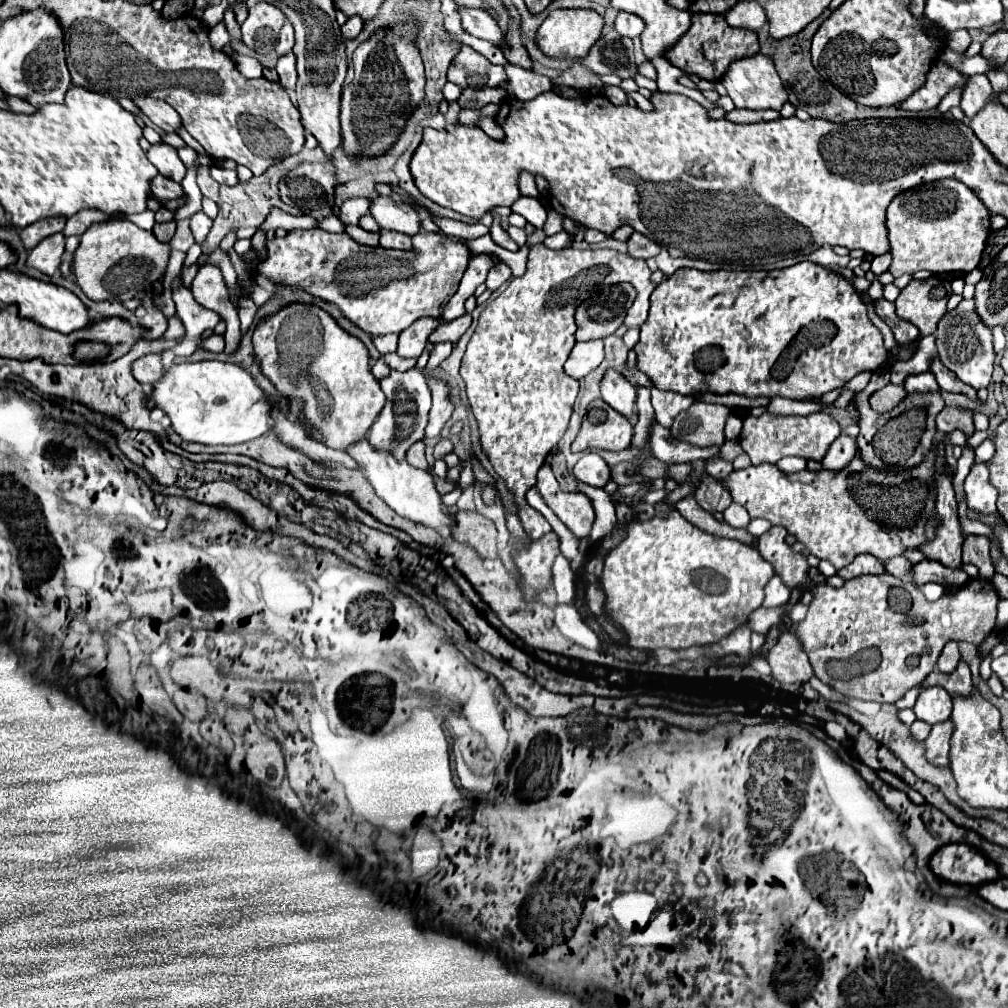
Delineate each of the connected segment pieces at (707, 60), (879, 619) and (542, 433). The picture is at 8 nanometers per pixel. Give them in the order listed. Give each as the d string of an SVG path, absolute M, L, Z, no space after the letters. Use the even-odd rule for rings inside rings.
M693 14L691 28L685 32L685 38L667 54L667 60L681 68L687 74L695 74L703 80L721 80L727 66L733 60L755 56L759 52L757 34L745 28L731 28L727 26L723 14Z
M771 526L765 534L759 536L757 550L772 564L774 572L790 589L803 583L813 594L807 618L801 624L793 626L791 632L795 632L795 636L803 644L815 676L831 688L837 686L837 680L827 674L829 660L847 660L863 648L877 648L883 656L881 664L877 670L865 674L865 686L857 686L857 690L865 690L865 700L893 704L903 698L907 690L919 686L931 674L947 642L965 640L979 646L997 624L999 596L991 580L967 580L959 588L959 592L947 592L937 602L929 602L923 592L911 582L903 582L899 578L893 578L891 574L857 576L847 580L841 588L833 588L829 584L812 585L808 576L810 566L807 558L801 553L793 552L785 542L785 536L787 532L781 526ZM891 588L903 588L913 596L911 614L895 614L889 608L887 594ZM913 654L917 654L917 666L909 666L909 658L913 658Z
M537 244L529 252L527 260L527 272L521 278L513 278L511 284L487 304L487 308L479 316L477 330L467 346L467 352L461 362L461 378L465 380L467 388L467 400L473 410L473 416L479 424L479 438L481 448L487 454L489 462L493 464L495 472L505 480L515 504L517 504L517 516L521 520L521 526L529 538L541 538L541 534L551 532L549 522L527 504L525 492L535 486L537 470L545 462L551 448L559 442L559 438L565 434L573 402L579 392L579 382L569 378L563 372L563 364L569 358L571 348L575 346L575 322L573 322L573 310L593 292L601 290L609 284L629 282L633 288L637 288L637 304L627 310L624 325L629 328L639 328L649 310L649 296L655 290L657 284L651 280L651 270L645 260L631 258L629 254L621 254L615 250L549 250L543 244Z

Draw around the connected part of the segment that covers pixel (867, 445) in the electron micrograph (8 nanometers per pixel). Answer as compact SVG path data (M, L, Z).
M859 392L853 398L853 406L859 410L861 416L859 420L861 432L857 436L857 446L861 452L859 456L867 466L875 470L883 470L887 466L905 464L915 452L919 452L917 462L925 458L925 454L933 446L933 438L937 432L935 418L945 408L945 402L941 398L941 392L925 392L925 394L915 392L915 394L907 394L893 410L877 414L871 410L869 402L863 402L863 392Z

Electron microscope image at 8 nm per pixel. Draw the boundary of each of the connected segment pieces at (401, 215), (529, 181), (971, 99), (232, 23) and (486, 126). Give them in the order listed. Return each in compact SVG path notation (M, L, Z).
M389 196L373 198L371 216L379 222L383 230L401 232L407 236L415 236L421 228L421 218L415 212L415 208L411 208L405 202L395 202Z
M523 172L523 174L519 174L521 178L519 178L519 192L523 194L523 196L531 196L531 198L539 198L543 204L547 202L547 198L537 190L537 186L535 186L535 180L533 180L533 176L529 174L529 172Z
M973 74L969 76L969 84L961 94L961 110L965 112L967 118L973 118L983 106L989 102L993 88L991 82L985 74Z
M225 10L225 26L227 26L227 30L229 30L229 34L234 37L236 40L241 40L241 30L240 25L237 23L235 19L235 14L231 12L231 10Z
M481 118L481 120L479 120L479 128L481 128L489 138L495 138L495 140L503 140L503 138L505 138L503 128L501 128L495 120L491 120L491 118Z

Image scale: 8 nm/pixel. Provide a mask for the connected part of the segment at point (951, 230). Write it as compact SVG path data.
M953 178L925 182L921 186L915 186L911 190L897 194L887 208L887 230L889 230L889 242L891 242L891 254L893 254L889 272L895 278L899 278L903 274L915 274L919 270L929 270L933 274L941 274L941 272L967 274L975 270L981 262L981 254L991 230L989 220L991 220L989 210L985 210L983 202L973 194L973 190L969 190L963 182Z

